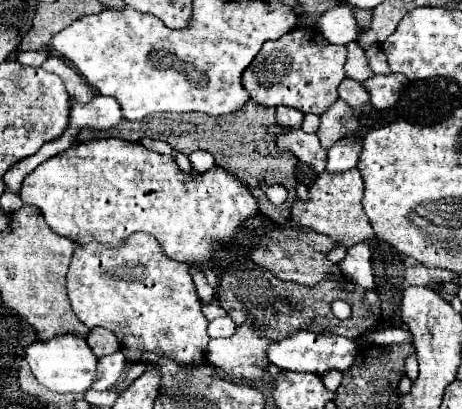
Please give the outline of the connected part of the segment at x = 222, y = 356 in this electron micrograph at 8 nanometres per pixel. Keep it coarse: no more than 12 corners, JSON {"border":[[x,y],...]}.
{"border":[[244,323],[210,339],[208,361],[232,379],[260,383],[270,339]]}

